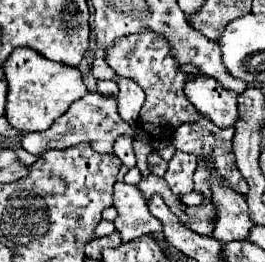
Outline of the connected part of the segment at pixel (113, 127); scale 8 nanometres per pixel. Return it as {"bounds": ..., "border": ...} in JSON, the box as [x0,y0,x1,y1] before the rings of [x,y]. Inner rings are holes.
{"bounds":[22,92,136,154],"border":[[[94,92],[94,94],[86,94],[80,100],[76,100],[68,108],[68,112],[64,116],[60,116],[48,130],[26,134],[22,140],[22,148],[26,148],[32,154],[44,154],[48,150],[66,150],[66,148],[76,146],[80,142],[92,140],[92,148],[96,148],[96,152],[114,154],[112,146],[114,146],[116,138],[124,136],[124,134],[136,136],[134,128],[130,124],[126,124],[124,120],[120,120],[120,114],[116,108],[116,98],[106,98],[98,92]]]}

